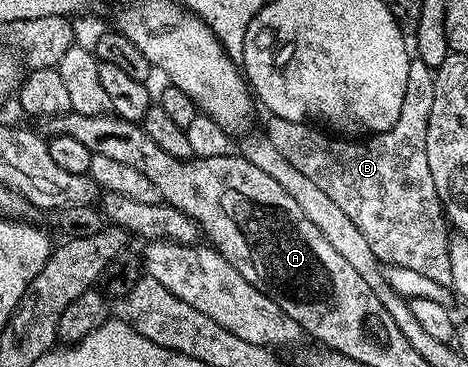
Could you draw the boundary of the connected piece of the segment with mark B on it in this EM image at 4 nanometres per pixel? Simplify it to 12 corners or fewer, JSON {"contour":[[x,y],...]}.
{"contour":[[409,66],[387,132],[266,117],[387,266],[450,285],[425,134],[435,72]]}

